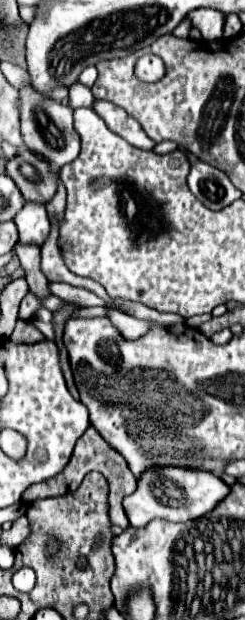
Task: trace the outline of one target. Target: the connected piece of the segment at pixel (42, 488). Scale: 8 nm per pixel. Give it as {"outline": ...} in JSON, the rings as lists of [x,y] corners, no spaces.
{"outline":[[[89,427],[77,441],[75,445],[75,451],[73,451],[73,457],[69,461],[69,465],[65,467],[65,471],[61,471],[61,475],[55,475],[53,479],[47,479],[45,483],[35,483],[33,487],[29,487],[29,491],[25,491],[23,495],[23,501],[25,503],[31,503],[35,499],[45,499],[45,497],[61,497],[61,495],[67,495],[71,491],[77,491],[79,483],[83,481],[83,477],[91,471],[99,471],[107,481],[109,481],[109,517],[111,517],[111,523],[125,529],[129,527],[129,521],[127,521],[127,515],[125,515],[125,509],[121,507],[121,499],[125,499],[125,495],[131,495],[137,487],[137,479],[133,477],[133,473],[129,471],[125,459],[115,451],[111,449],[105,439],[97,433],[95,427]]]}

